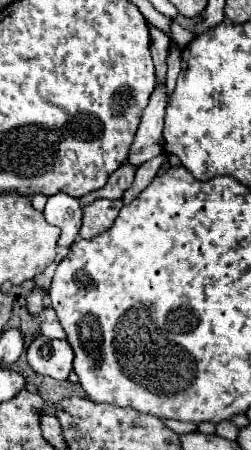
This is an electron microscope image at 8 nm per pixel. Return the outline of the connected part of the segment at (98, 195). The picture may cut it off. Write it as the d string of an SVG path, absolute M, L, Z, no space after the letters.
M128 163L120 165L120 169L116 169L116 173L112 173L112 177L108 179L108 183L102 189L80 197L80 203L90 205L96 199L120 199L124 195L124 191L132 185L134 173L136 173L136 169L132 169Z

